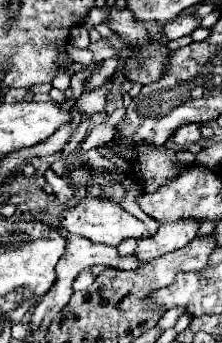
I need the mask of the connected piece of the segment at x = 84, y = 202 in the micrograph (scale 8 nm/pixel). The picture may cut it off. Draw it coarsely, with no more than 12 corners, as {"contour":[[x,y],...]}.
{"contour":[[86,196],[64,210],[62,234],[120,246],[148,228],[112,200]]}

